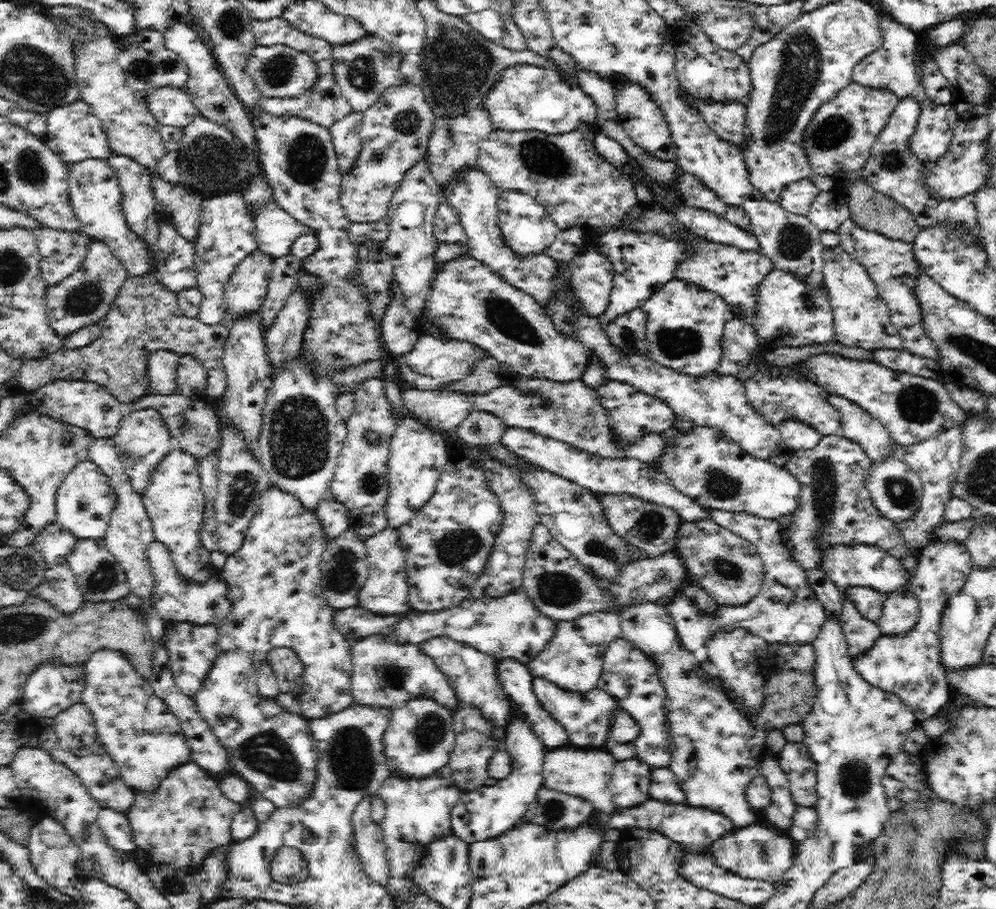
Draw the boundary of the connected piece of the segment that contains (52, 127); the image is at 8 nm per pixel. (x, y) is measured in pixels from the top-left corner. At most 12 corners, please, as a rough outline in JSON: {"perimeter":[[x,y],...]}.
{"perimeter":[[82,100],[52,109],[44,141],[65,163],[107,160],[101,120]]}

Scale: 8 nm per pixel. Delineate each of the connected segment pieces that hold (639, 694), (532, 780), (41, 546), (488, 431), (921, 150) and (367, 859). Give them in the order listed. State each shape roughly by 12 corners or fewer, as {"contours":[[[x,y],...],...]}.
{"contours":[[[622,636],[596,687],[636,720],[636,755],[672,762],[666,691],[651,658]],[[516,713],[502,749],[511,773],[452,807],[450,832],[469,845],[524,820],[543,787],[547,752]],[[54,523],[31,545],[49,569],[65,562],[77,540]],[[474,410],[455,428],[465,446],[499,442],[507,426]],[[925,103],[908,148],[923,163],[948,152],[959,118]],[[373,796],[352,813],[354,845],[363,870],[386,886],[387,849],[381,826],[371,817]]]}

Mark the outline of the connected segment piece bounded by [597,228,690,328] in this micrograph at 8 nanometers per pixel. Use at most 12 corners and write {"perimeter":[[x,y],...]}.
{"perimeter":[[623,228],[599,236],[612,262],[602,327],[674,279],[684,245]]}

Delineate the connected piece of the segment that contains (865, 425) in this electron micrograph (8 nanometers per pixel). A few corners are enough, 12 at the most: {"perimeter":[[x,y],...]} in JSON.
{"perimeter":[[825,392],[840,413],[838,434],[872,463],[892,452],[888,429],[847,398]]}

